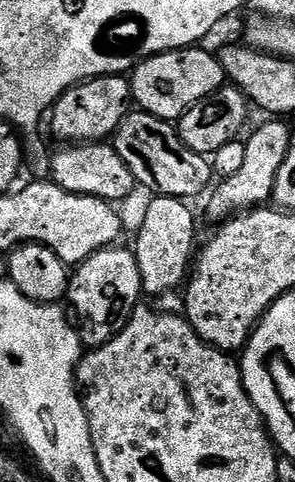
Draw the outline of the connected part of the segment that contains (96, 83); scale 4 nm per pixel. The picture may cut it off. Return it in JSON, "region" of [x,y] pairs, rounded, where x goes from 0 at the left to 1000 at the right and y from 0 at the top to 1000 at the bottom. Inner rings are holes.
{"region":[[[424,154],[339,156],[220,189],[166,232],[163,263],[169,255],[186,284],[210,288],[197,293],[224,301],[359,293],[397,272],[407,251],[420,251],[444,222],[437,162]]]}

